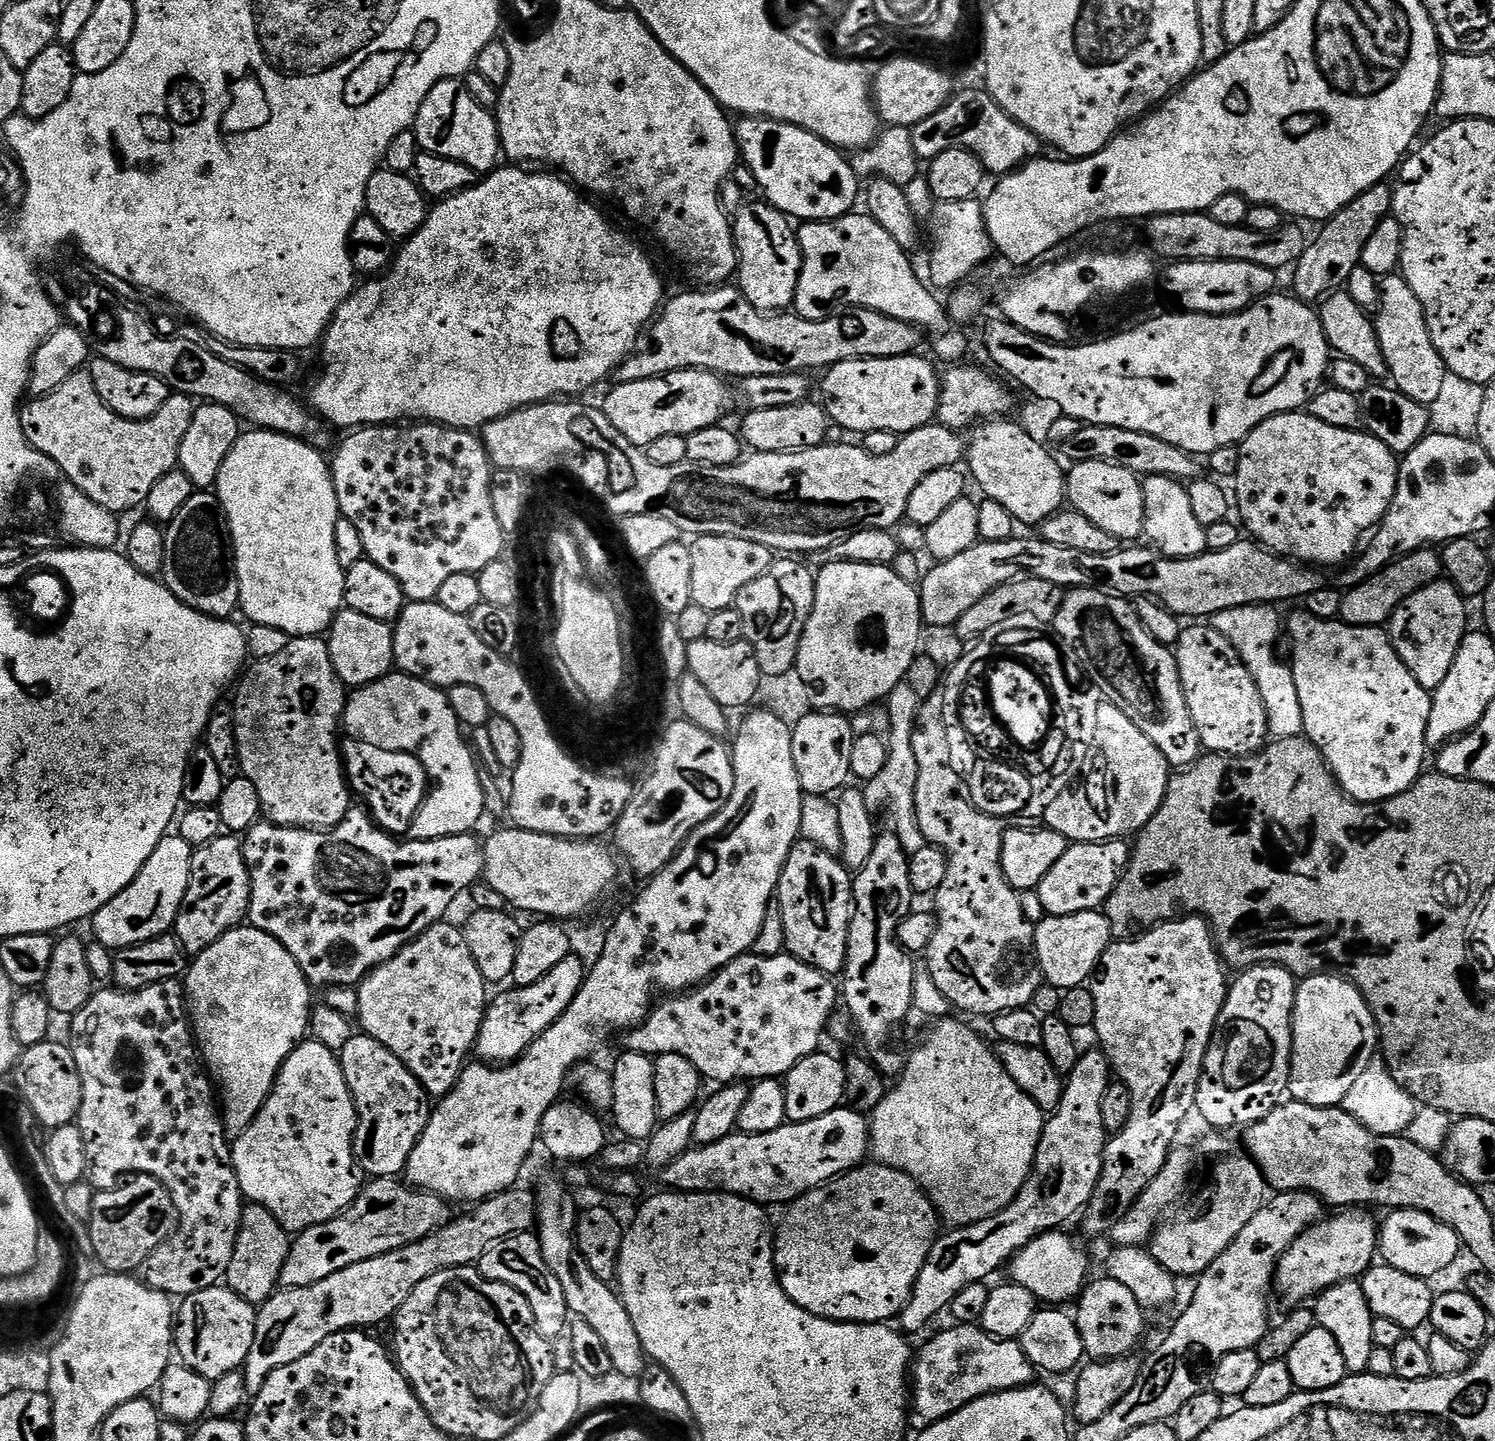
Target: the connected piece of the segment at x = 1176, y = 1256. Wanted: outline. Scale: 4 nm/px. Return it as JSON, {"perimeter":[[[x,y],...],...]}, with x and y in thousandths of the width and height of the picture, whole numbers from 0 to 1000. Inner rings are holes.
{"perimeter":[[[821,802],[816,804],[819,805],[815,806],[811,813],[811,822],[808,824],[808,841],[803,841],[801,844],[792,844],[785,852],[774,851],[769,861],[771,872],[786,887],[802,887],[811,878],[812,873],[815,873],[815,870],[817,870],[817,867],[820,867],[820,865],[823,865],[823,862],[825,862],[825,859],[831,856],[831,853],[835,849],[836,845],[839,845],[839,842],[841,842],[841,840],[844,840],[849,832],[848,819],[837,802]]]}

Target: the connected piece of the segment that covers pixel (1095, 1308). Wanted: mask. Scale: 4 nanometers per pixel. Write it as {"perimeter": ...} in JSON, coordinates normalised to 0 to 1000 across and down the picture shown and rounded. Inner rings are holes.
{"perimeter":[[[742,887],[731,888],[721,900],[718,915],[724,926],[725,938],[730,945],[748,944],[751,941],[759,939],[760,932],[765,927],[766,908],[759,898],[750,890]]]}

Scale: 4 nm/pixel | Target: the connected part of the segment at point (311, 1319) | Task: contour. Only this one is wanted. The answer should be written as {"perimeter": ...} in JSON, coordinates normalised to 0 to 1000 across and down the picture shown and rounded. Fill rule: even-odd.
{"perimeter":[[[350,823],[339,824],[326,833],[318,836],[316,844],[304,845],[298,851],[289,855],[285,859],[271,866],[231,879],[210,892],[191,894],[182,897],[179,903],[173,906],[171,911],[170,934],[163,948],[163,961],[167,969],[171,969],[175,965],[178,956],[199,942],[205,942],[210,934],[225,924],[243,923],[245,919],[262,917],[265,910],[274,901],[280,890],[285,890],[297,880],[312,880],[318,878],[323,869],[330,862],[346,855],[356,855],[360,847],[359,828]]]}

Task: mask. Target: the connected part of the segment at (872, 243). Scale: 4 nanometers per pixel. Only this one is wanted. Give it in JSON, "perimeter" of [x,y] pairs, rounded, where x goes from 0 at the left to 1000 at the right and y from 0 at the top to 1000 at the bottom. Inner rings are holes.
{"perimeter":[[[568,149],[560,153],[546,153],[534,156],[535,176],[538,177],[534,193],[532,219],[540,222],[551,222],[563,215],[581,214],[601,221],[627,233],[626,244],[634,251],[642,251],[647,244],[647,236],[637,226],[627,203],[613,189],[608,176],[585,151]]]}

